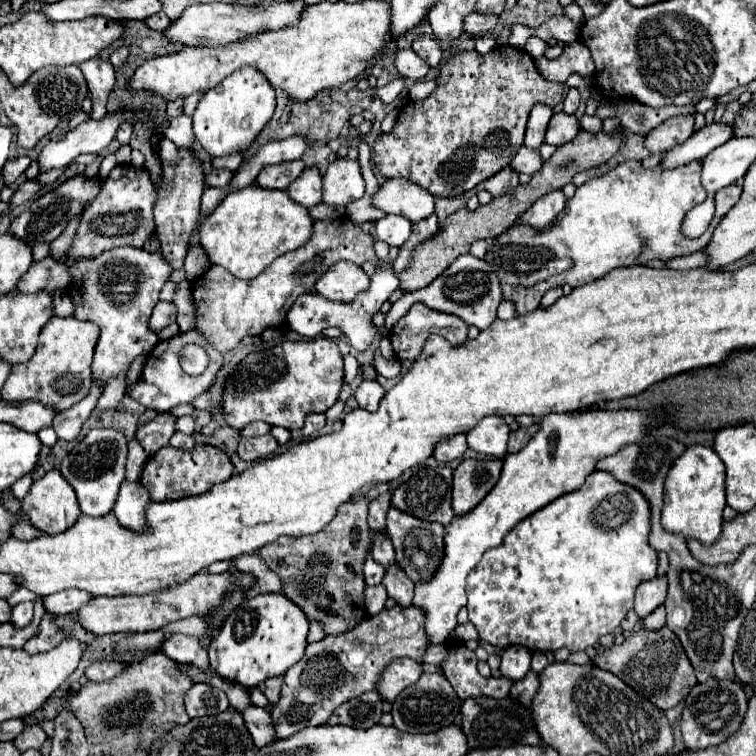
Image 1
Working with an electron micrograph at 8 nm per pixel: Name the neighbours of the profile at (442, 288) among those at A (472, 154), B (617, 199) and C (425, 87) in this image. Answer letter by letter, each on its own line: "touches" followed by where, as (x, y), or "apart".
A: apart
B: touches (496, 277)
C: apart

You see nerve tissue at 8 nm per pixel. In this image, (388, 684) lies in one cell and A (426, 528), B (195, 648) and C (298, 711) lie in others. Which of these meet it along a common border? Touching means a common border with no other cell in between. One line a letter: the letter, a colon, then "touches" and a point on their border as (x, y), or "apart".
A: apart
B: apart
C: touches (389, 663)

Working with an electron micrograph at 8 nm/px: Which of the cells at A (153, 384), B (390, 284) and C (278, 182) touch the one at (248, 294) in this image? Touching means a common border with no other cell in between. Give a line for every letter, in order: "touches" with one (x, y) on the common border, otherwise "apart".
A: touches (208, 341)
B: touches (291, 305)
C: apart

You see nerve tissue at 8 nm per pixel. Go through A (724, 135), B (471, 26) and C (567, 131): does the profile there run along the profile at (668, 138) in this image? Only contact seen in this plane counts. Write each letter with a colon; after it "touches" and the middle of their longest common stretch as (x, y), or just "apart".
A: touches (679, 143)
B: apart
C: apart

